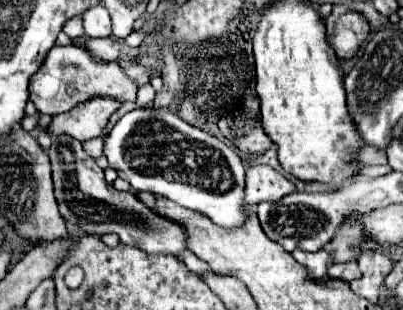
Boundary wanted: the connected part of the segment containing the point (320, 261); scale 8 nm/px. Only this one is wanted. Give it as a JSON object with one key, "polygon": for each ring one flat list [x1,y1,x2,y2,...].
{"polygon":[[301,249,293,251,293,257,297,263,301,263,311,277,323,277,327,275,327,263,329,263,329,253,325,249,319,249,315,253,307,253]]}

